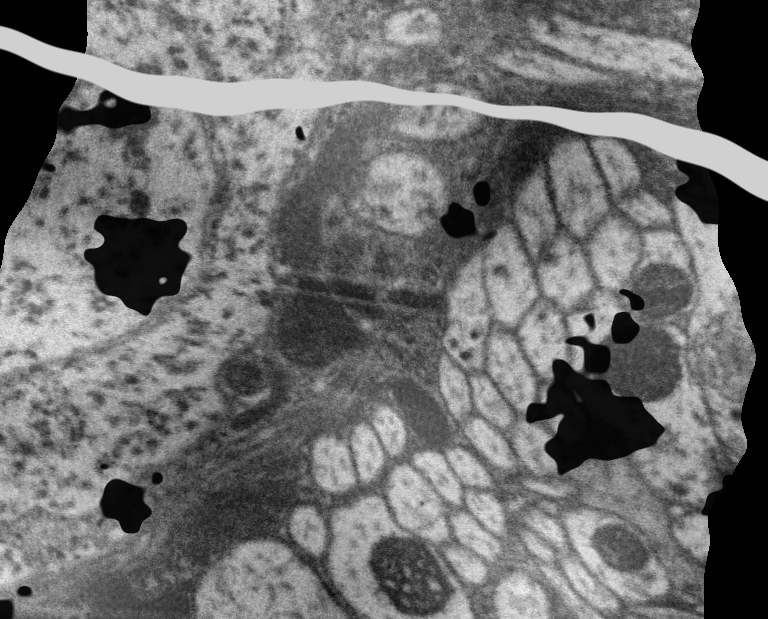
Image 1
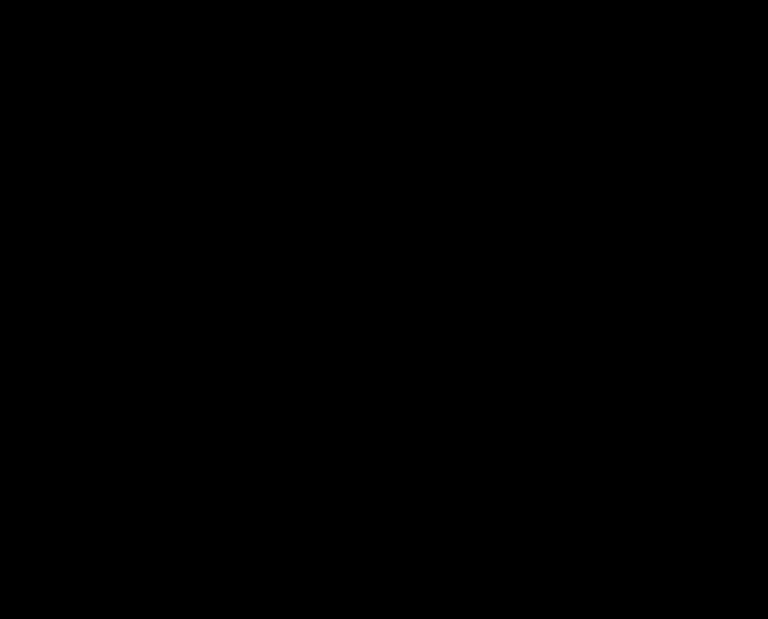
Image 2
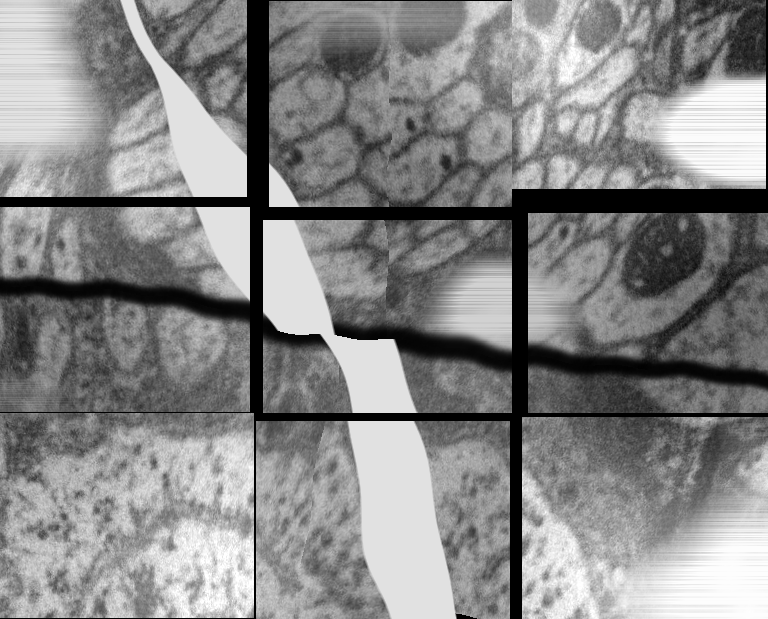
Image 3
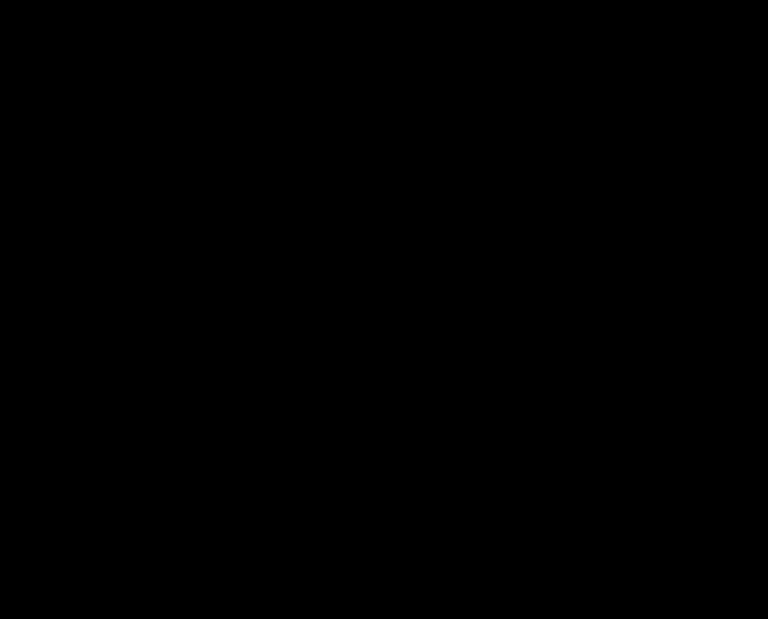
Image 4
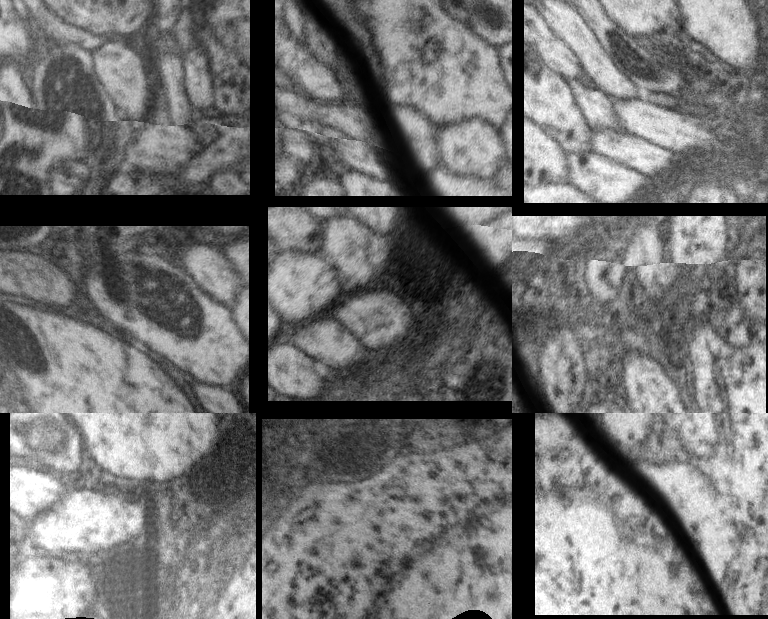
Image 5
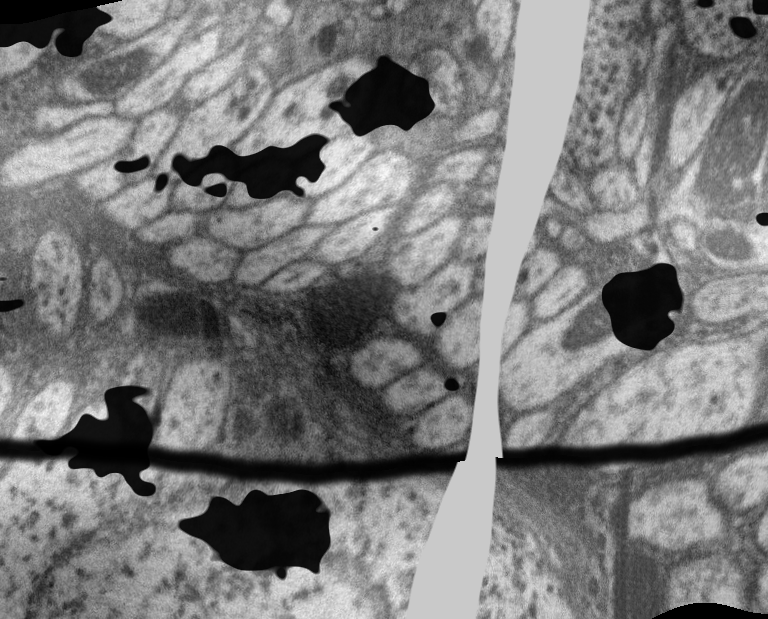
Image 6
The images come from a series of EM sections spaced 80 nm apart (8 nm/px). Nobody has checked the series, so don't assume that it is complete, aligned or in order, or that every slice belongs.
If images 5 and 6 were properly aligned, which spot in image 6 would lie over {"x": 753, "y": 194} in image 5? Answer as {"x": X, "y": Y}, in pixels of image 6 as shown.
{"x": 23, "y": 220}

